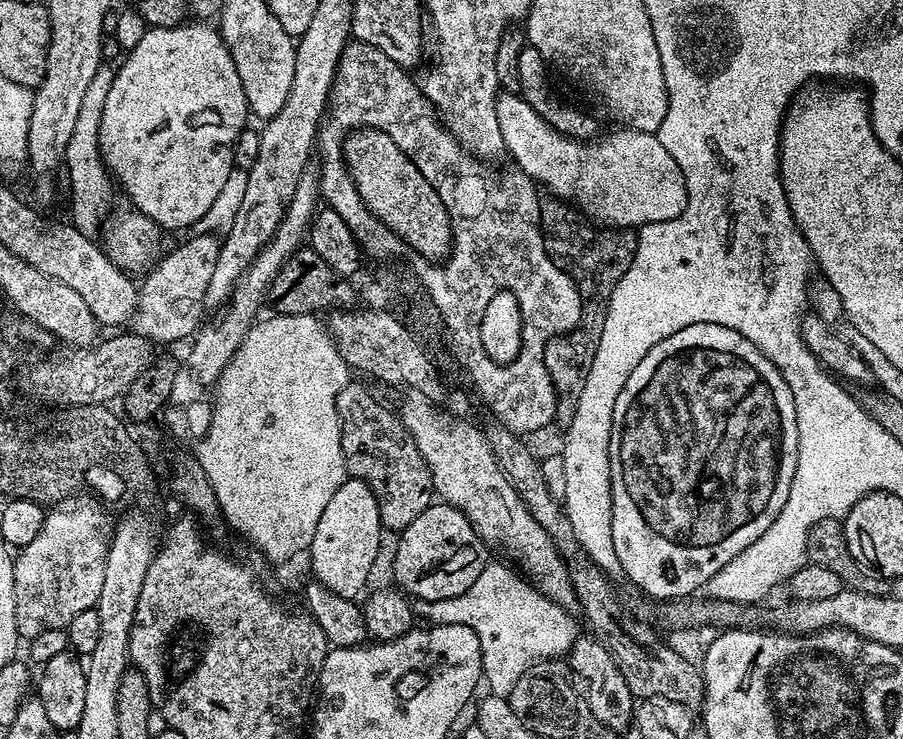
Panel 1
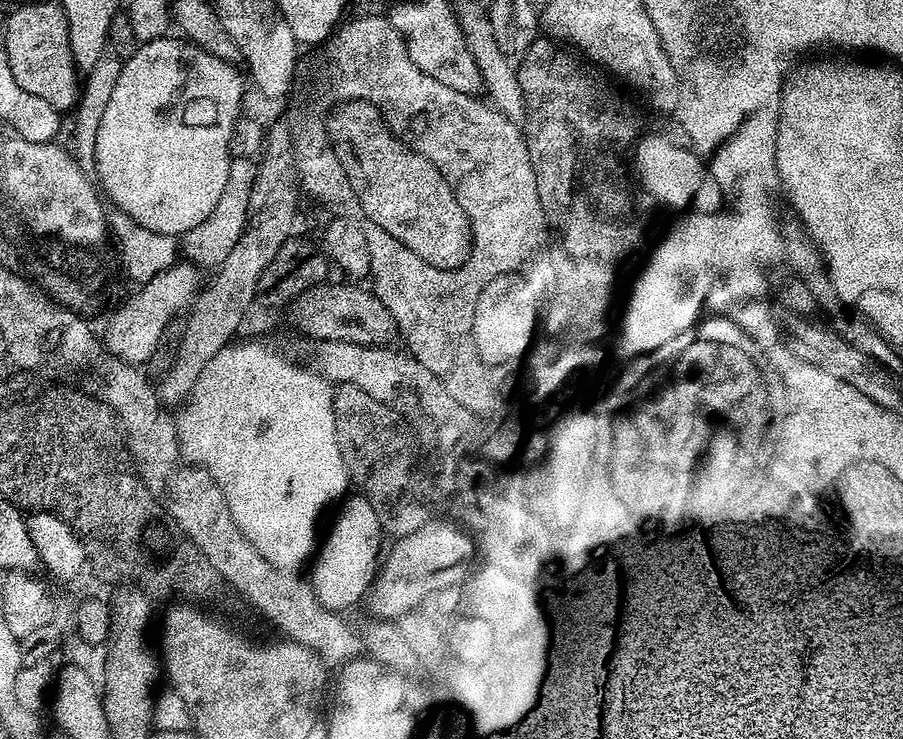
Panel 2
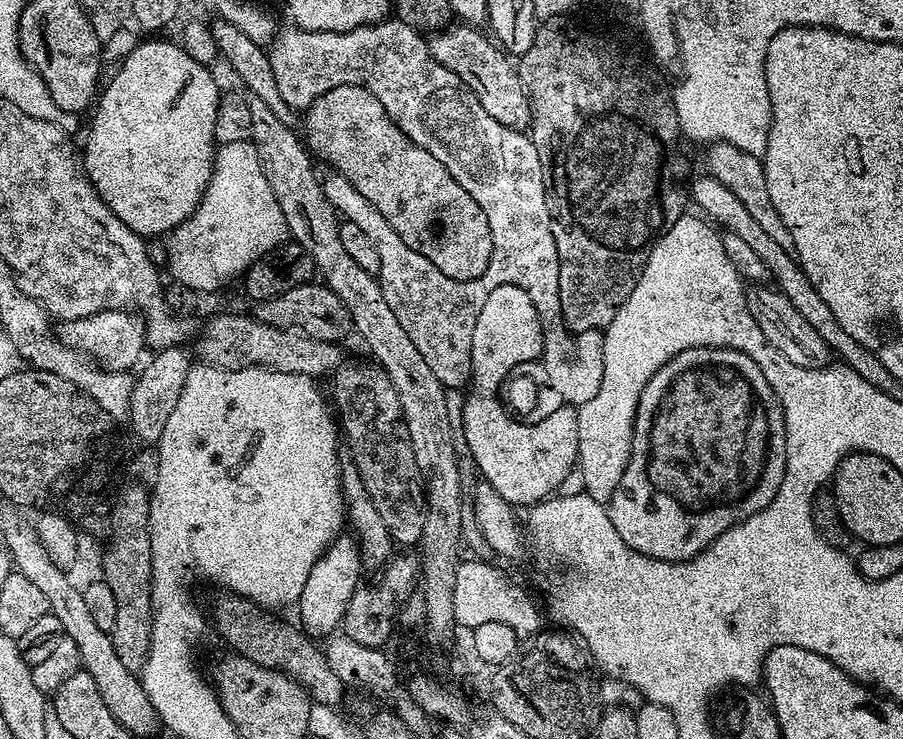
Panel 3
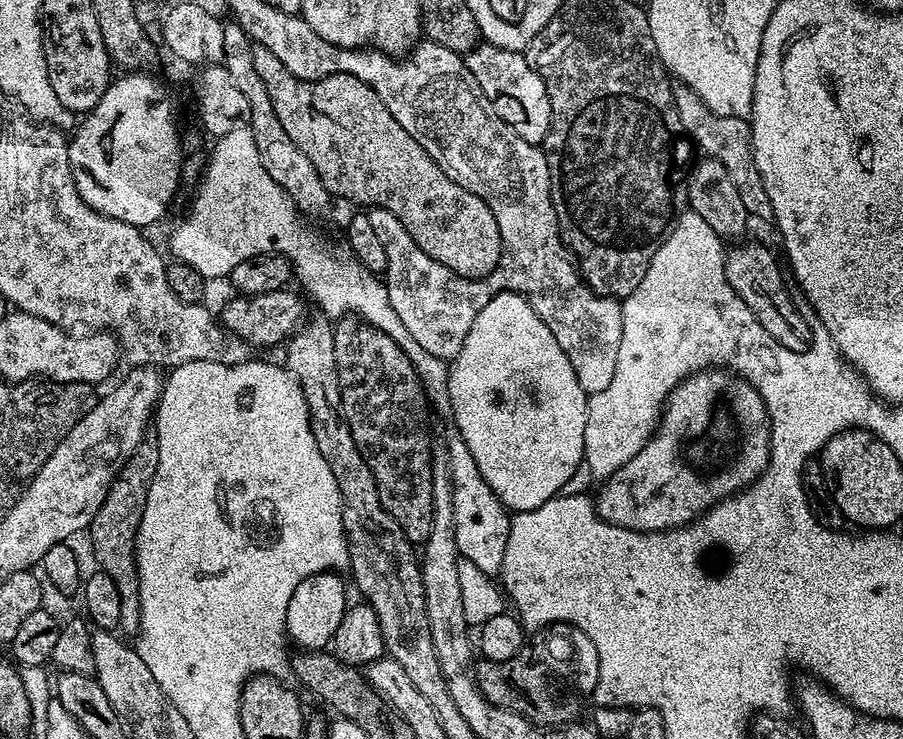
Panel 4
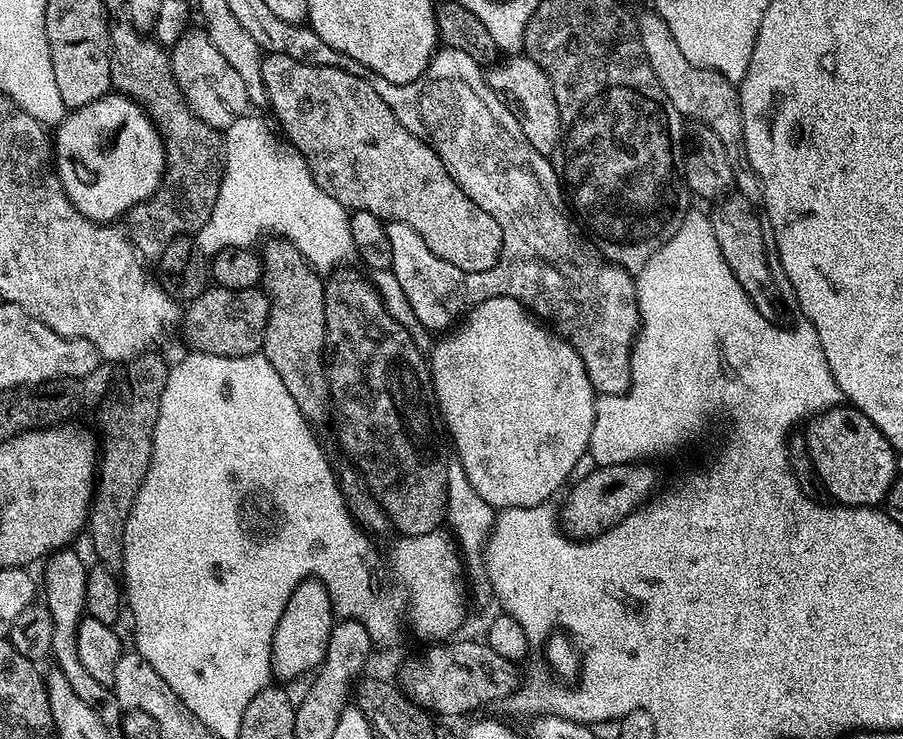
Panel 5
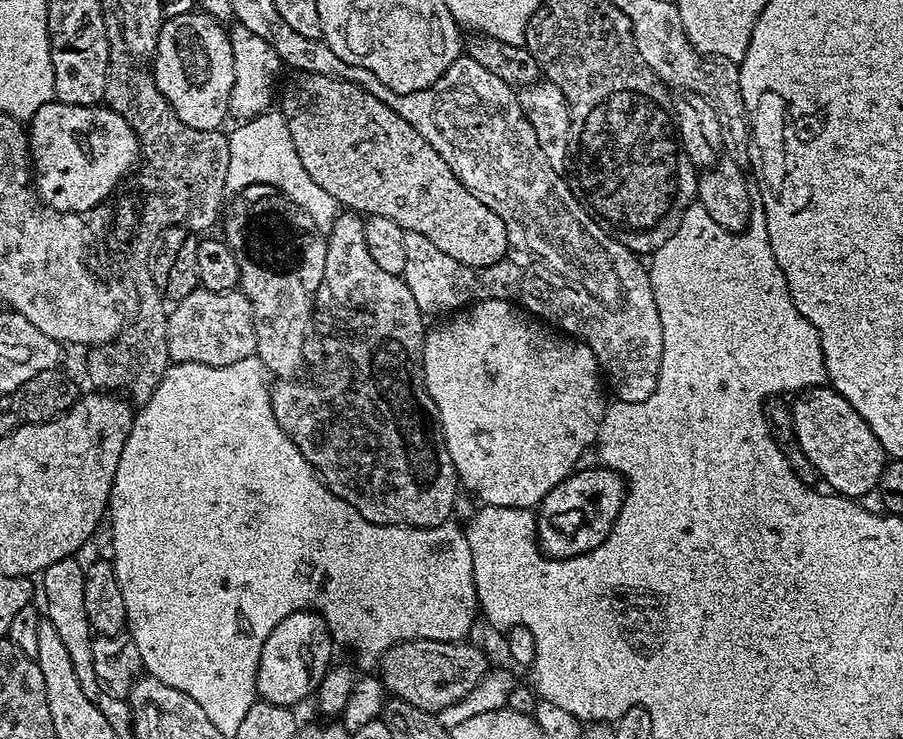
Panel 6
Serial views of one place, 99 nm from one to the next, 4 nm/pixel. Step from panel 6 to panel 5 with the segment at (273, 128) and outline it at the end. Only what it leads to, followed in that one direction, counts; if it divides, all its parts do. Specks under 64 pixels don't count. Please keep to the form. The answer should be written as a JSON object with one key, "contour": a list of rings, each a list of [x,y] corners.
{"contour":[[[255,114],[238,118],[238,122],[234,122],[229,128],[223,129],[222,155],[224,157],[224,177],[220,180],[218,198],[214,202],[214,210],[210,214],[210,218],[201,226],[200,231],[195,233],[195,237],[201,239],[201,243],[204,244],[201,250],[205,252],[208,258],[215,257],[217,254],[223,254],[229,250],[251,249],[253,247],[252,243],[259,238],[260,232],[273,232],[273,237],[291,244],[293,248],[297,248],[304,255],[305,261],[311,264],[317,273],[325,274],[324,272],[330,271],[335,264],[340,264],[343,260],[350,258],[353,259],[354,249],[351,238],[351,215],[349,209],[342,207],[337,200],[330,198],[330,194],[326,194],[316,185],[316,180],[312,177],[311,172],[308,171],[308,165],[305,164],[303,156],[297,154],[295,151],[289,150],[287,147],[284,148],[280,148],[275,138],[272,137],[272,132],[268,129],[267,122],[259,120]]]}

